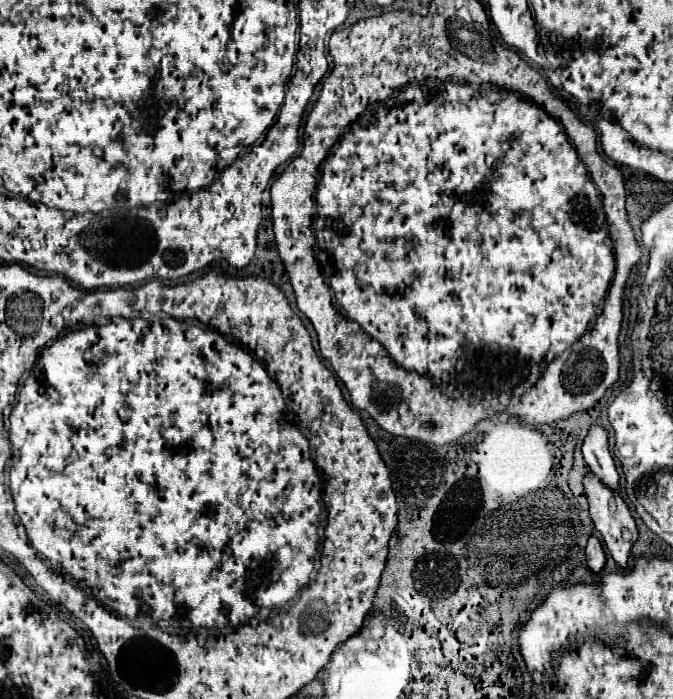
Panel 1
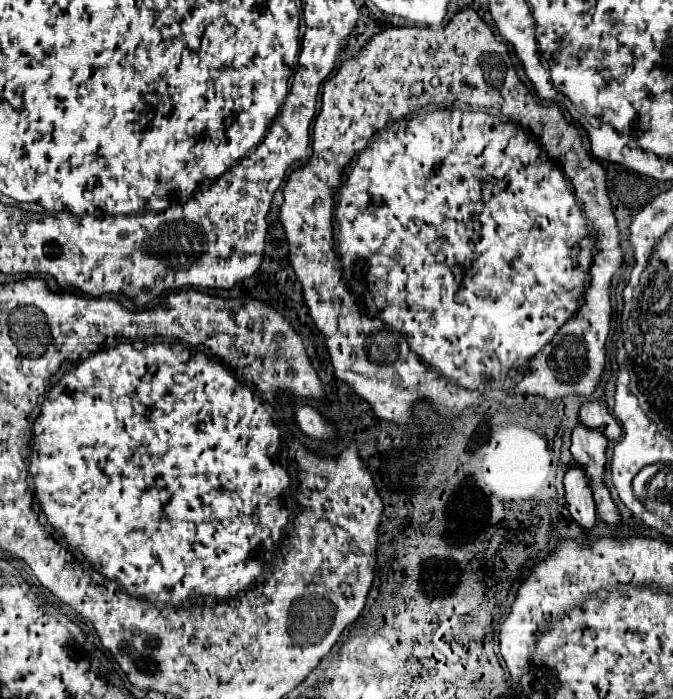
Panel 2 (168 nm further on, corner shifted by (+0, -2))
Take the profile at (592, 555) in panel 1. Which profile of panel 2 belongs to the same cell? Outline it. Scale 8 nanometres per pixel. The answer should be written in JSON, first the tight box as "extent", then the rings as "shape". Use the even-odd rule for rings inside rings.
{"extent":[564,466,596,532],"shape":[[[574,466],[564,476],[566,486],[566,500],[572,518],[584,528],[584,532],[592,530],[596,524],[596,512],[594,512],[594,500],[592,492],[588,488],[588,480],[584,478],[584,472],[580,466]]]}

